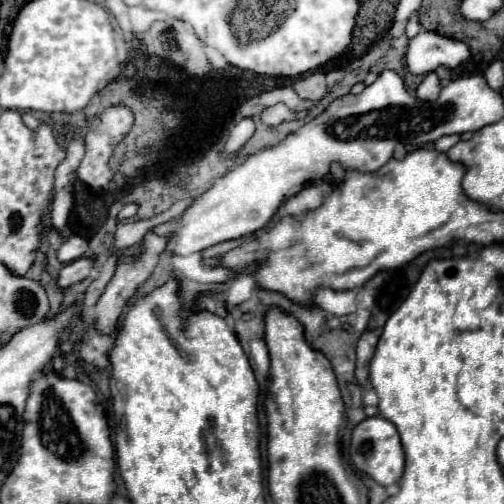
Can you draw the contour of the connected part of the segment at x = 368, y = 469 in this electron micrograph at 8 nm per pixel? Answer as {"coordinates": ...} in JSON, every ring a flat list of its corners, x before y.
{"coordinates":[[382,416,366,418,354,428,350,454,352,454,354,466,358,470,366,472,368,476,372,476,382,486,390,486,390,484,398,482,402,478,402,474,404,474,404,460,406,458,404,458,404,450,402,450,398,430,396,430,396,426,392,422,388,422]]}

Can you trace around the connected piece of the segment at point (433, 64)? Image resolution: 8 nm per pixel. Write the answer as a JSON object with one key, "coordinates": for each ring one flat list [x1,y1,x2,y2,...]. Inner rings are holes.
{"coordinates":[[422,30,418,36,410,40,406,52,406,68,410,70,410,74,416,76,434,72,440,66,454,70,468,60,470,50,464,42,426,30]]}

